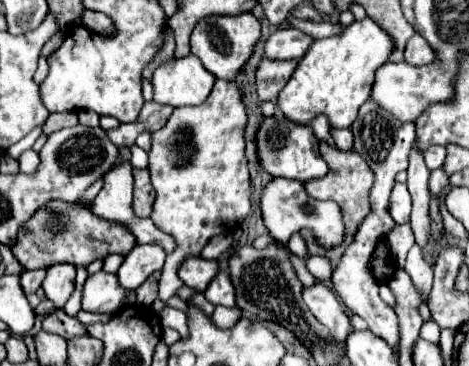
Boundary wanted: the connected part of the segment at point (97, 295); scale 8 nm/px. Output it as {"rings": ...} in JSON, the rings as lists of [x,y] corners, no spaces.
{"rings":[[[101,270],[97,274],[91,274],[85,282],[83,310],[115,314],[121,308],[121,300],[125,294],[127,290],[119,286],[117,276]]]}

